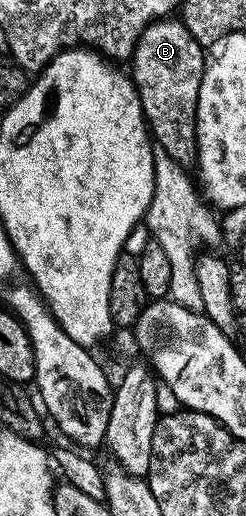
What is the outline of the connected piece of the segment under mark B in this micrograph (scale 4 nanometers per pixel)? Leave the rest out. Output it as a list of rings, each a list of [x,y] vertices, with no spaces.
[[[161,17],[140,35],[136,48],[132,51],[130,74],[136,84],[144,118],[147,119],[150,134],[155,144],[165,149],[166,153],[187,169],[196,167],[196,114],[198,113],[198,89],[202,85],[202,77],[206,66],[206,51],[190,33],[184,22],[176,17]]]

